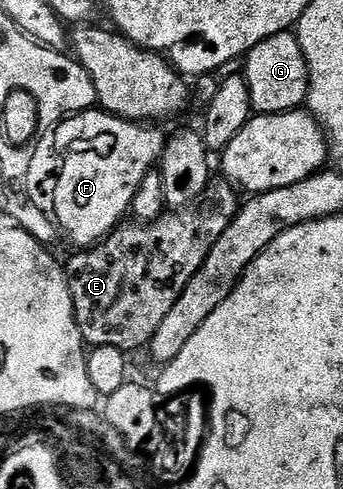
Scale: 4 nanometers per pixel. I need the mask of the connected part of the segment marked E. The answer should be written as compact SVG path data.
M212 180L199 200L186 210L164 212L154 222L120 225L98 246L75 252L65 262L65 273L71 284L75 323L79 326L84 343L91 348L108 346L124 352L139 350L142 346L144 349L157 328L161 328L161 320L165 320L165 316L169 316L173 309L173 304L177 304L177 296L185 292L185 284L189 284L197 268L205 264L205 256L209 256L213 244L221 240L221 232L229 228L229 224L239 213L240 205L241 198L236 187L226 180Z

